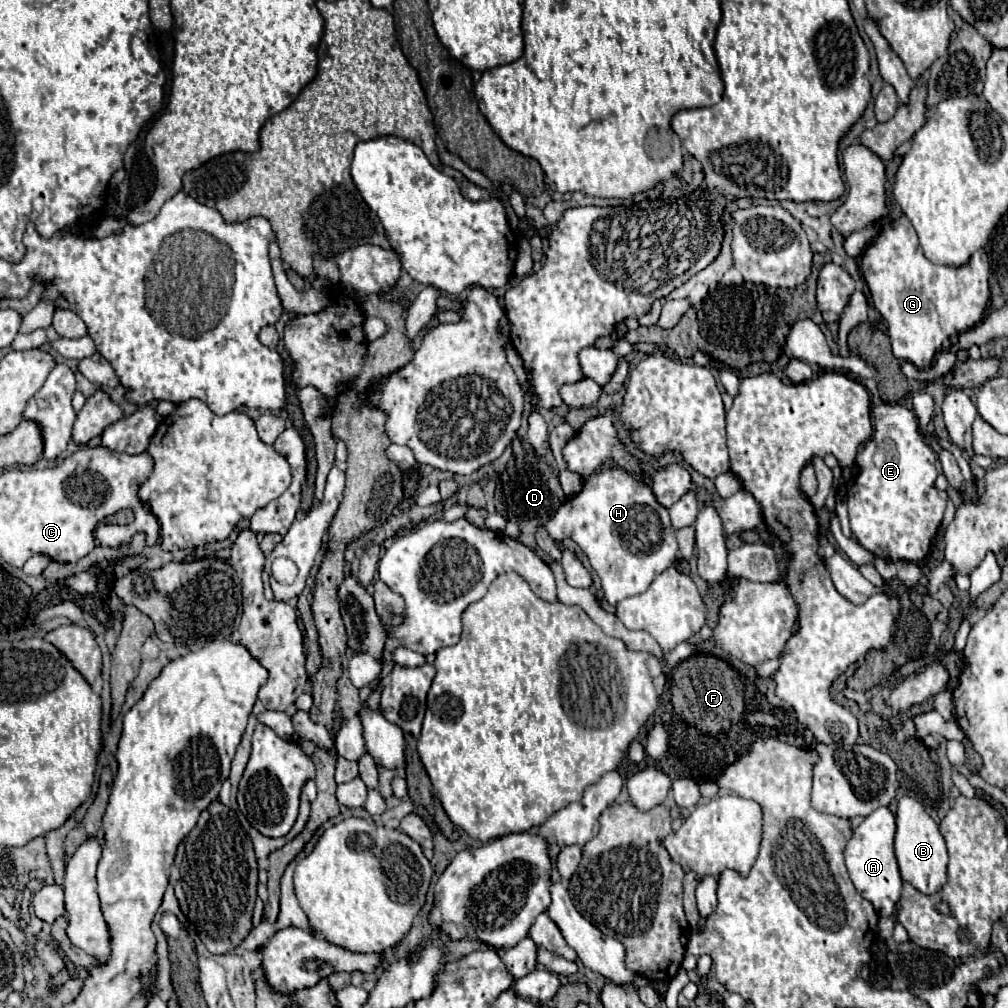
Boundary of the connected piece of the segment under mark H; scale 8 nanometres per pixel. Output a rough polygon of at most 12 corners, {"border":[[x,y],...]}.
{"border":[[617,468],[545,526],[571,538],[609,604],[677,560],[669,512]]}

